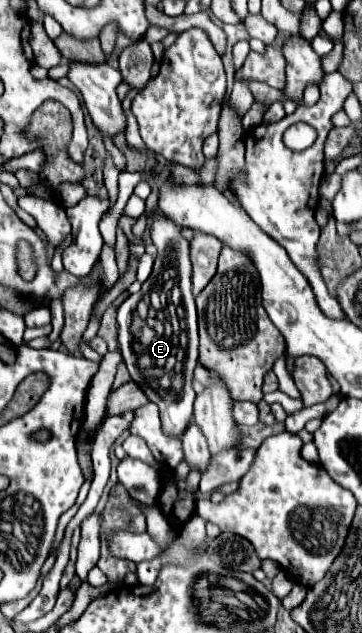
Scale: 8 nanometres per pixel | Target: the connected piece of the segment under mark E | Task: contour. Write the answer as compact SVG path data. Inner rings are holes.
M155 216L149 228L151 242L157 246L157 272L143 282L137 294L131 294L117 310L119 350L131 372L131 378L143 388L147 398L159 406L161 428L167 436L183 436L193 418L195 392L191 388L193 368L199 358L197 310L191 294L191 260L189 242L181 234L181 226L167 216ZM161 264L173 264L177 272L161 272Z

